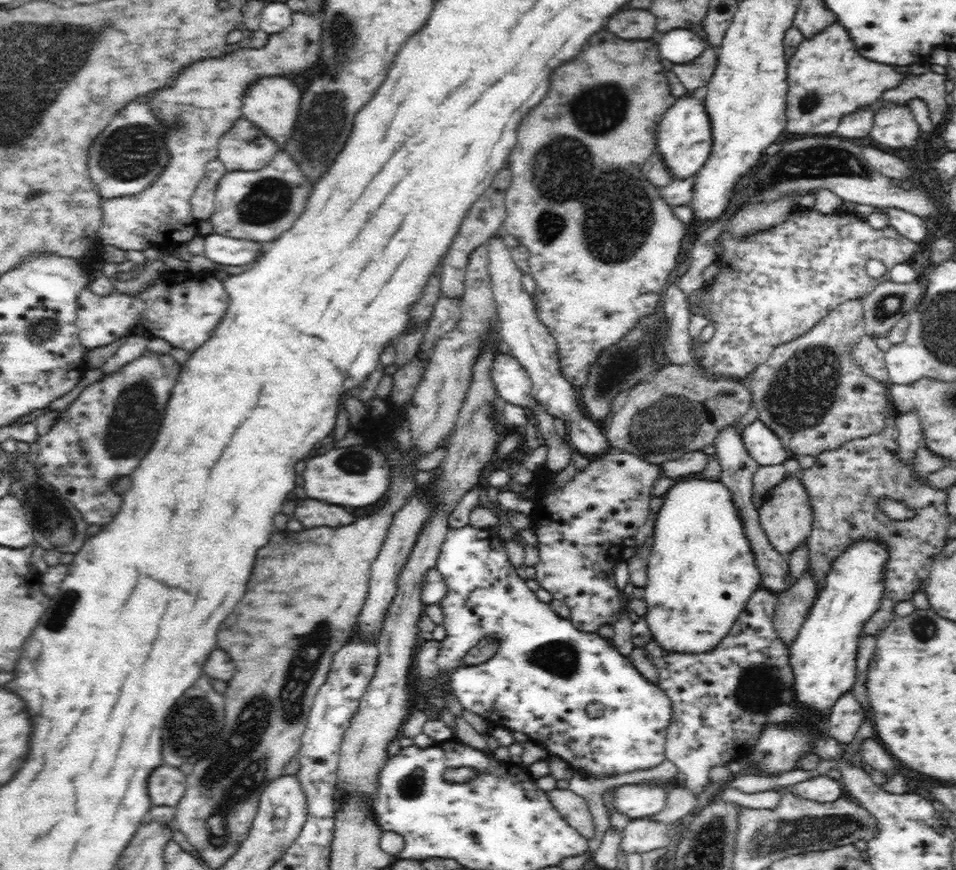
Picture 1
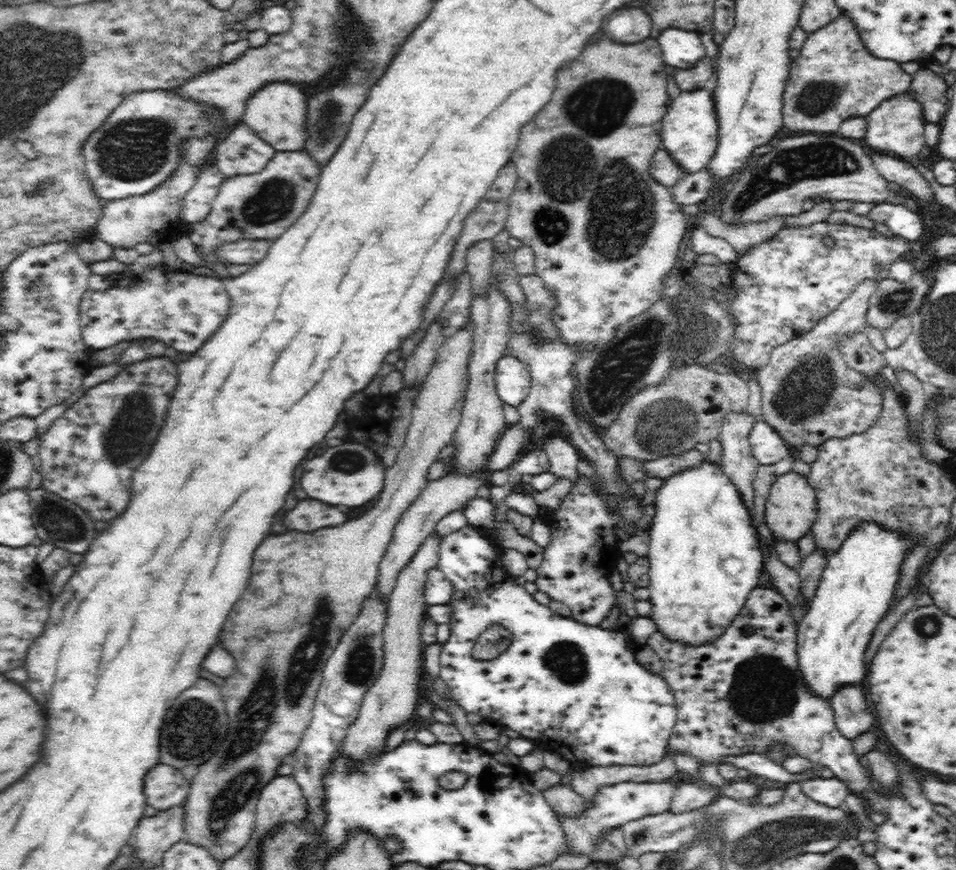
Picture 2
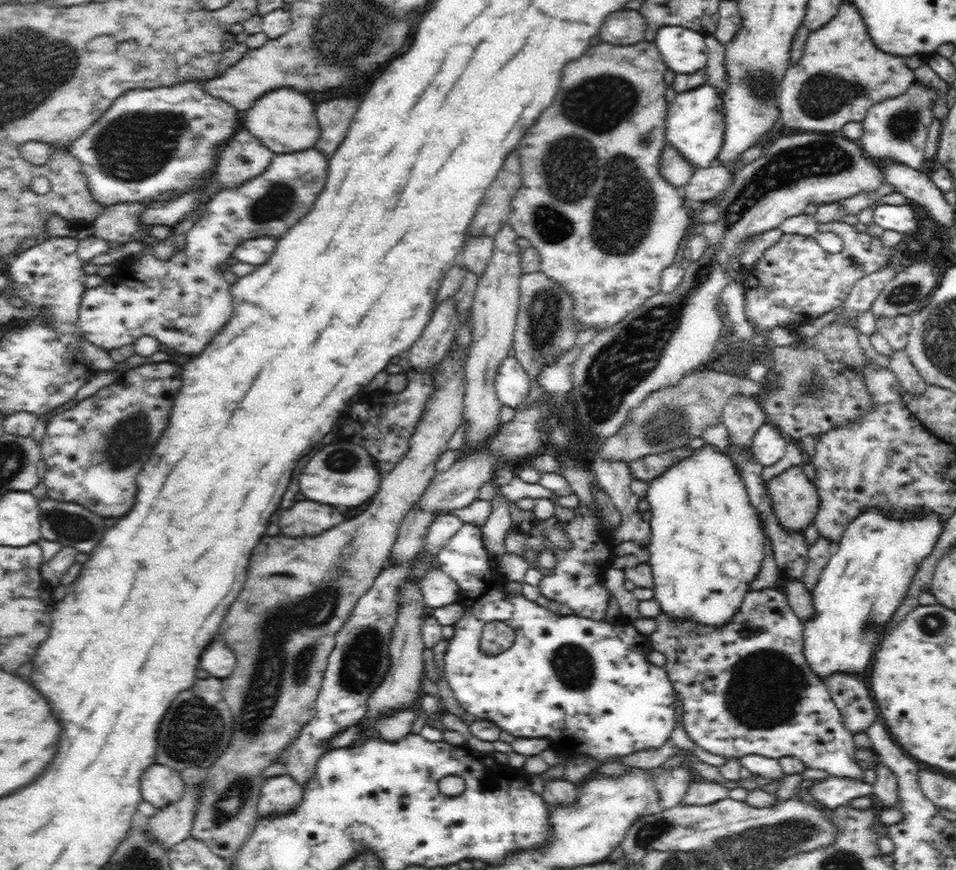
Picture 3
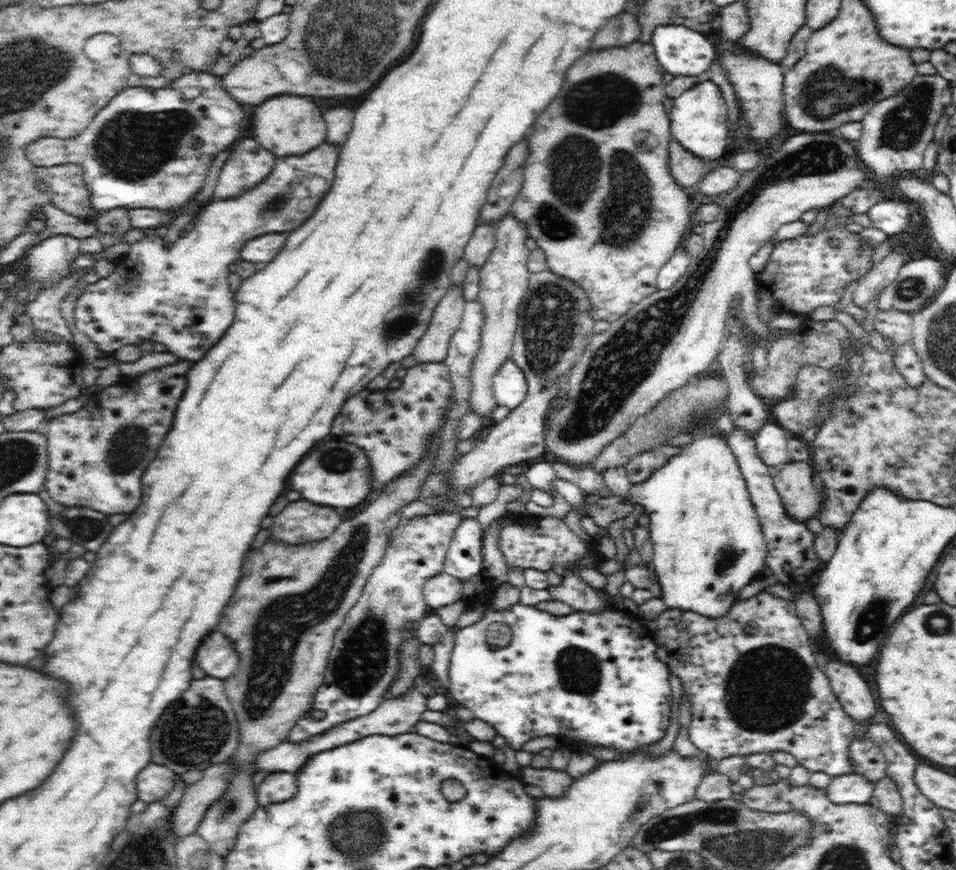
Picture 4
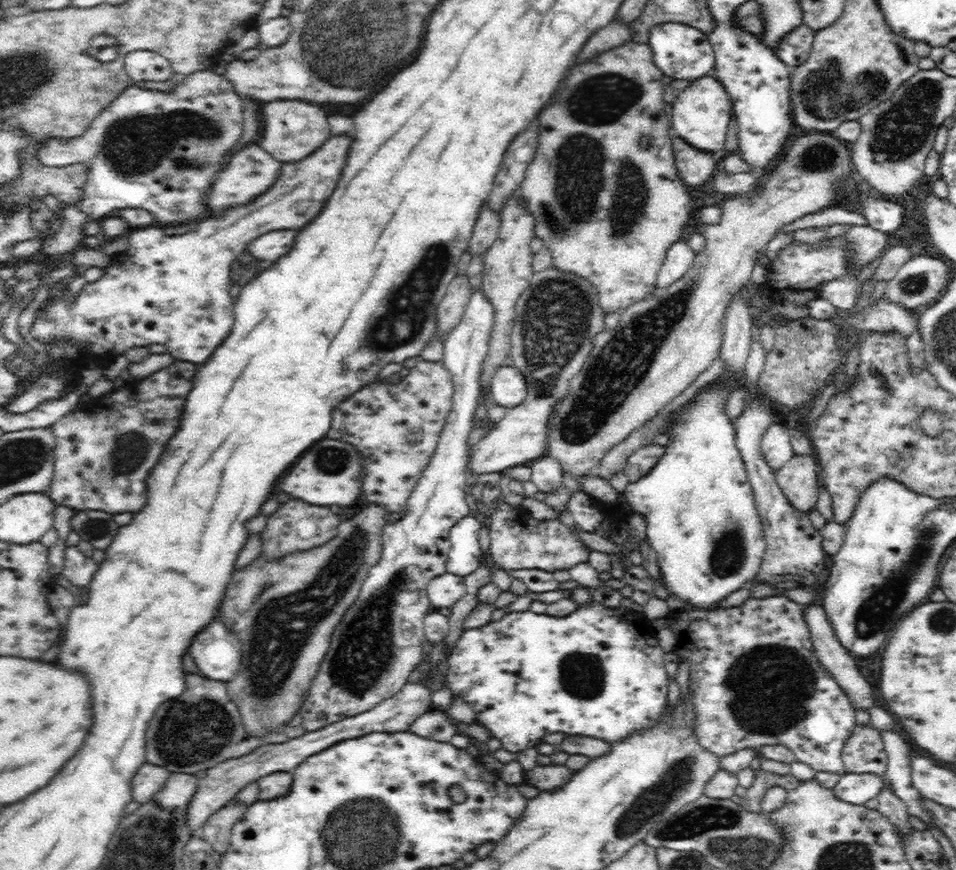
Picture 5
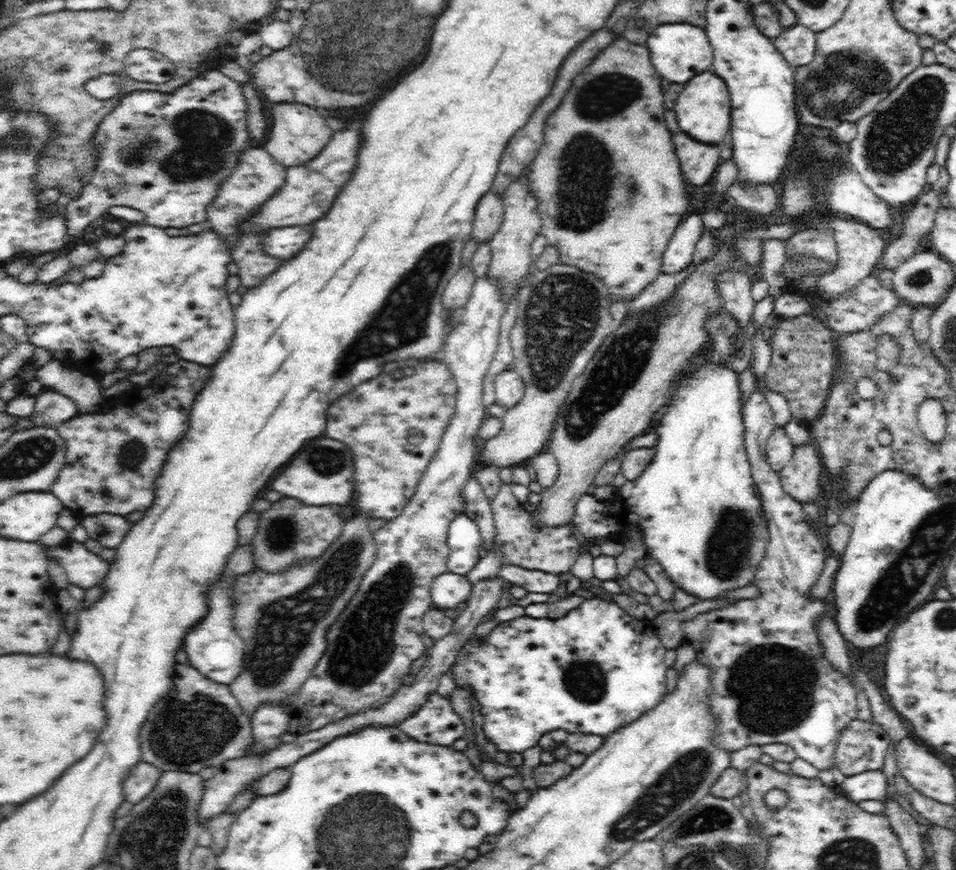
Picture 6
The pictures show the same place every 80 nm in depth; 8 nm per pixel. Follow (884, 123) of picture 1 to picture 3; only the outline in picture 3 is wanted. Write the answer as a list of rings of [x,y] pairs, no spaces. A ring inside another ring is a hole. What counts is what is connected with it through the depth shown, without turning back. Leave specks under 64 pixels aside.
[[[918,82],[912,83],[904,94],[889,98],[871,106],[864,117],[863,134],[859,138],[862,152],[869,160],[882,167],[887,161],[896,161],[917,171],[924,166],[927,128],[937,124],[931,113],[937,92]]]

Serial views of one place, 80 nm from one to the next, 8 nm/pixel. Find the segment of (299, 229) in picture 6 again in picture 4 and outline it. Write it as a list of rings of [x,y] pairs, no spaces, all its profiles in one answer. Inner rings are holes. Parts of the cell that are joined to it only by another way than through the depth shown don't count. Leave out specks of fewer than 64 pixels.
[[[270,233],[254,238],[244,244],[240,257],[246,262],[270,262],[284,248],[288,233]]]

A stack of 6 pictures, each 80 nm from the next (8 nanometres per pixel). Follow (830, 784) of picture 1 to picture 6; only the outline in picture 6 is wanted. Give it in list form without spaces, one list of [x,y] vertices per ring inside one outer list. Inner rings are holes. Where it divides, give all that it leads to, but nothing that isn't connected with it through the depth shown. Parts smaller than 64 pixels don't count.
[[[869,771],[847,776],[840,785],[843,795],[852,802],[880,800],[887,798],[888,778],[882,771]]]

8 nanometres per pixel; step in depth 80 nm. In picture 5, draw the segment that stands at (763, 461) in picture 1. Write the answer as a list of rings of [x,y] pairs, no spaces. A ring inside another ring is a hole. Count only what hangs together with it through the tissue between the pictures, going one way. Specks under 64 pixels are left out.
[[[775,423],[768,426],[761,438],[761,451],[764,460],[773,469],[782,468],[795,455],[788,429]]]

